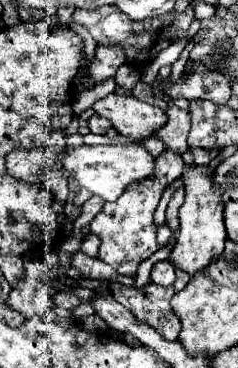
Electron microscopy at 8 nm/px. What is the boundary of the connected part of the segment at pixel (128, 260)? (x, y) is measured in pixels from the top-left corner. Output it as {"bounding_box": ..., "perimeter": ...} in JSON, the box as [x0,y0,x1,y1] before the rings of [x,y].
{"bounding_box":[90,151,184,277],"perimeter":[[[164,151],[156,157],[156,177],[146,179],[130,187],[118,201],[104,203],[102,211],[90,223],[90,231],[100,237],[100,259],[108,263],[116,273],[134,277],[138,265],[158,251],[156,243],[156,227],[154,227],[154,211],[158,207],[162,191],[168,183],[176,181],[184,171],[184,161],[174,151]]]}

